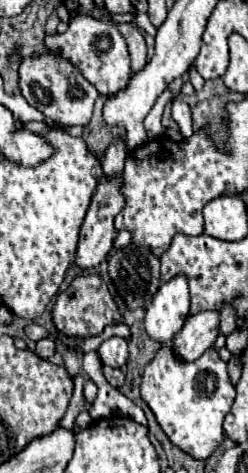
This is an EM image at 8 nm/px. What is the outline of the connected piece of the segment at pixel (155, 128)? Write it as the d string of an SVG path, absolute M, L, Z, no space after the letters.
M166 89L166 91L158 97L156 105L152 107L152 111L146 115L146 119L144 119L144 127L146 127L150 139L154 139L154 137L158 137L158 135L164 133L164 127L162 127L160 121L162 121L162 111L164 111L166 103L170 103L170 101L172 101L172 91Z

